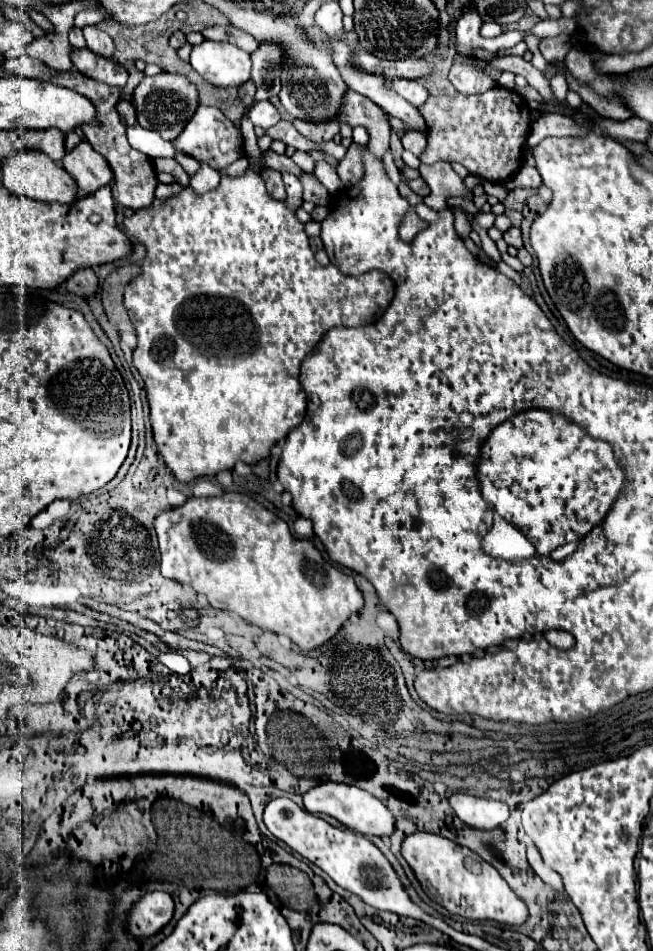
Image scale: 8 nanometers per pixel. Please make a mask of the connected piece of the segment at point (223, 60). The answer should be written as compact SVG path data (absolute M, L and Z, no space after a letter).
M203 41L191 51L193 69L219 87L239 87L251 75L249 53L231 43Z

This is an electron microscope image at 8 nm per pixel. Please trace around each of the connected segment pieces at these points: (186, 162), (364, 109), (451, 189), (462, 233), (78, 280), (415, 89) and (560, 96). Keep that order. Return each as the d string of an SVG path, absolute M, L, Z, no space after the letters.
M177 153L177 155L175 155L175 159L183 165L183 169L187 171L187 175L189 175L189 177L193 177L193 175L199 171L199 163L197 163L193 157L185 157L185 155Z
M349 89L347 97L343 97L343 117L347 117L347 125L351 127L365 125L369 129L369 151L381 159L387 151L391 131L385 113L371 99Z
M445 163L443 167L421 167L421 177L431 187L431 195L425 197L425 203L431 209L445 209L449 197L469 197L465 181L453 171L451 163Z
M455 207L453 213L455 213L455 229L457 229L459 237L461 239L467 239L469 233L471 233L471 225L469 225L469 221L465 217L465 211L461 207Z
M79 269L79 271L75 271L73 277L69 277L65 281L65 287L67 287L69 293L75 293L83 299L89 299L89 297L95 295L95 291L99 287L99 281L97 281L93 269Z
M393 79L391 81L391 89L395 89L395 93L405 97L415 107L423 105L427 101L427 97L429 97L429 91L421 83L409 81L409 79Z
M555 75L555 77L551 79L551 89L553 89L555 101L563 103L563 101L565 101L565 95L567 95L567 83L565 83L565 77L563 77L563 75Z

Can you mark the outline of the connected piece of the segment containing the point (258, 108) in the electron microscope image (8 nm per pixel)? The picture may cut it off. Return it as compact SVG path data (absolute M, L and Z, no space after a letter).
M259 101L249 109L249 119L253 121L253 125L261 125L263 129L269 129L281 121L281 115L269 101Z

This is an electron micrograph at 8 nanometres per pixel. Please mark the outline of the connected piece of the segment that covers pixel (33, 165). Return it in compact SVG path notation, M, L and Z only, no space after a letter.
M21 151L19 155L9 157L3 163L3 185L17 195L25 195L35 201L47 201L47 203L51 201L53 203L73 203L75 193L77 193L75 179L59 163L55 163L41 151Z

